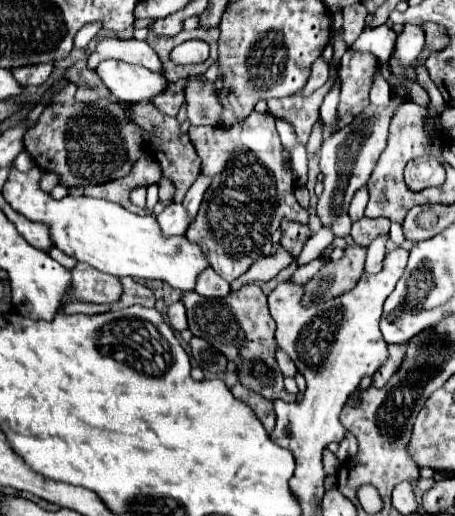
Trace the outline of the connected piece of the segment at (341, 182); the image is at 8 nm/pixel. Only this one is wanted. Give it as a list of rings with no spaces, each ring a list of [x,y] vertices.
[[[402,84],[392,86],[392,98],[388,106],[372,106],[366,112],[360,112],[346,128],[342,128],[338,134],[332,134],[324,140],[322,156],[320,156],[320,170],[324,174],[324,192],[318,198],[316,214],[322,226],[330,228],[336,238],[346,238],[350,234],[350,226],[352,226],[348,214],[350,200],[354,192],[360,186],[366,186],[366,182],[370,180],[374,166],[386,148],[390,120],[394,118],[398,106],[406,100],[410,100],[408,88]]]

